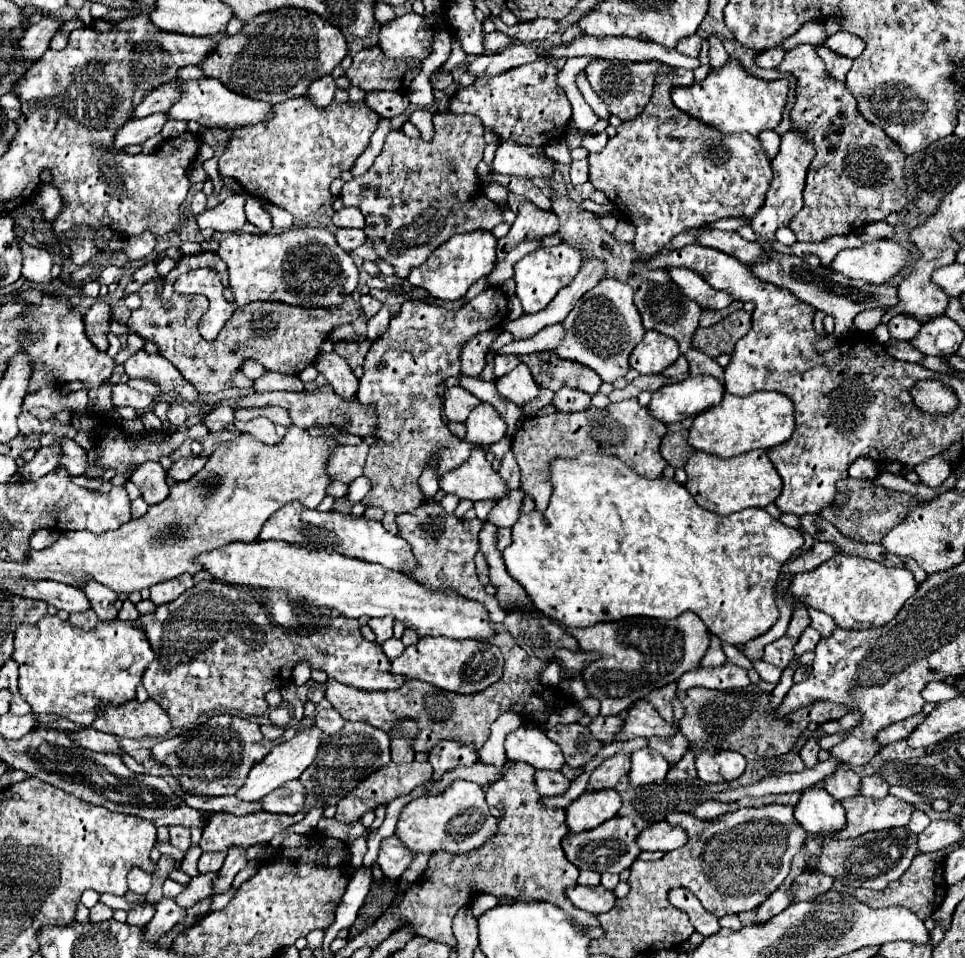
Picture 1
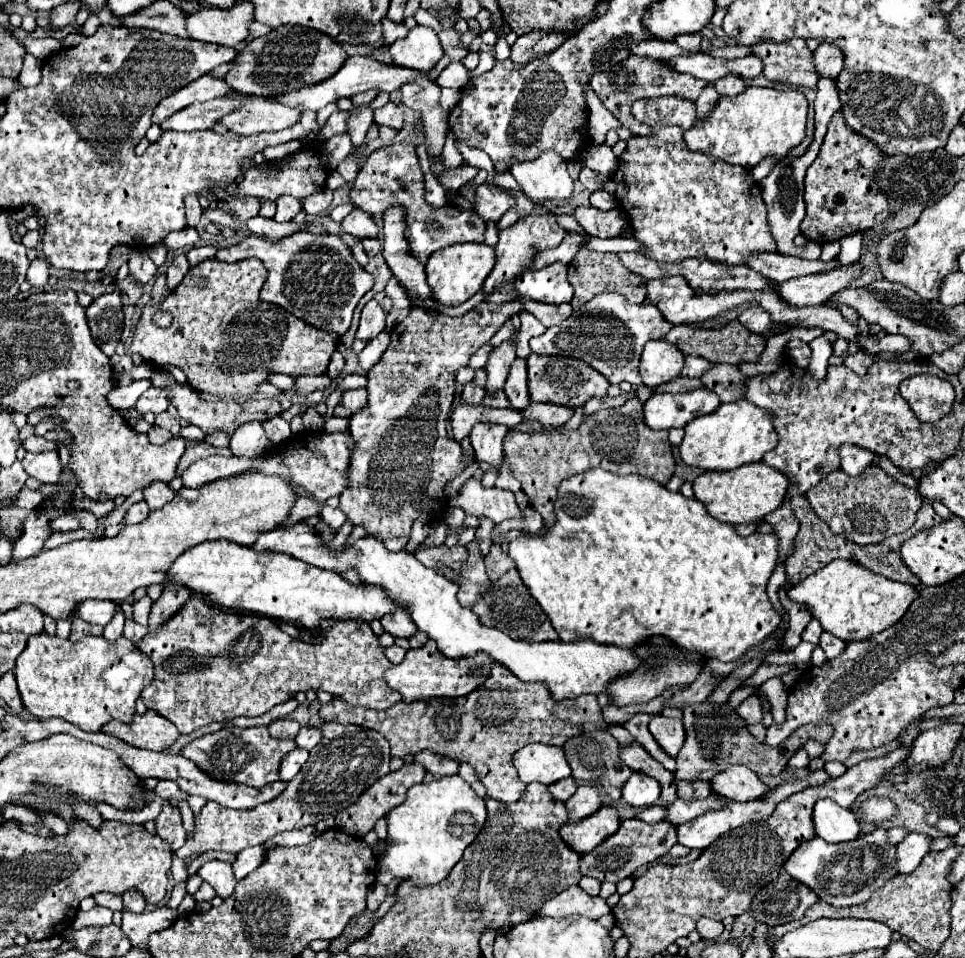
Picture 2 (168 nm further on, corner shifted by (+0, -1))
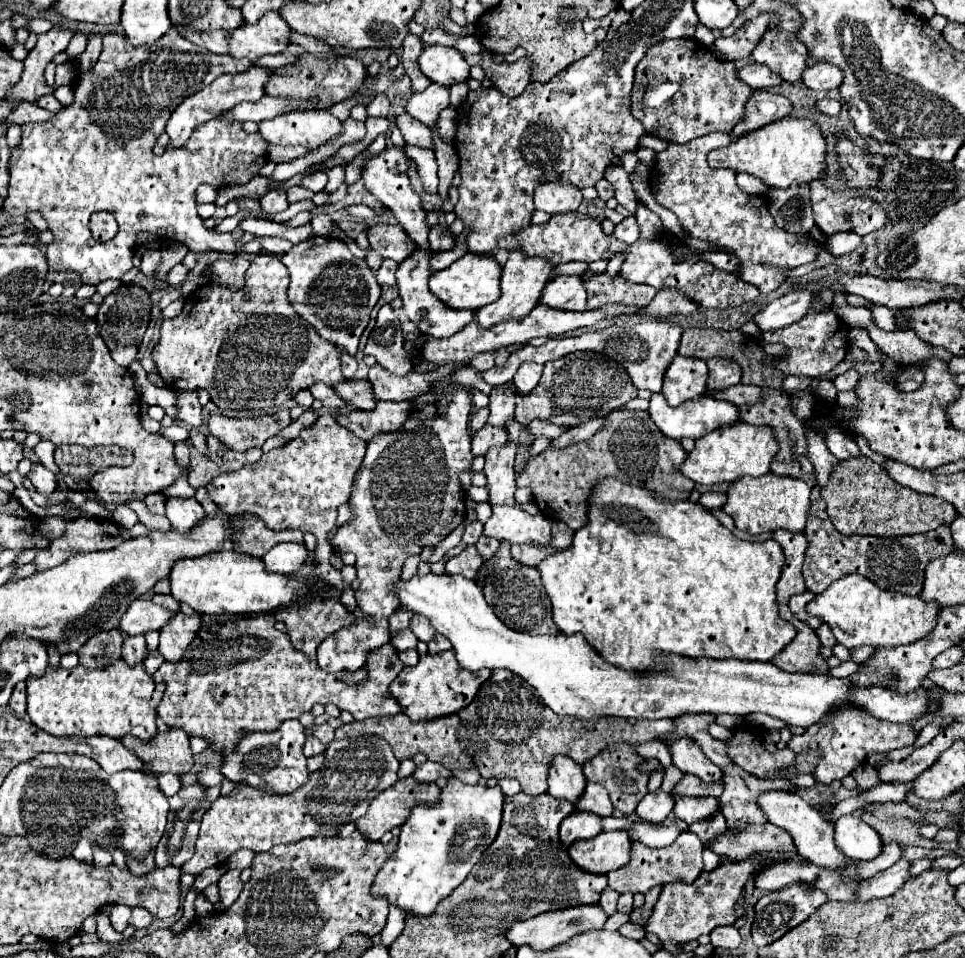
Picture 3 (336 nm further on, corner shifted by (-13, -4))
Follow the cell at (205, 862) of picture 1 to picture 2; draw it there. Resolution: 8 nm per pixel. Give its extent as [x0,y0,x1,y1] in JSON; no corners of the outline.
[197,859,237,899]

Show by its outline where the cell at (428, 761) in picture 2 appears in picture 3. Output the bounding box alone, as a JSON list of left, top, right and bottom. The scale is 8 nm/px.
[412,760,452,784]

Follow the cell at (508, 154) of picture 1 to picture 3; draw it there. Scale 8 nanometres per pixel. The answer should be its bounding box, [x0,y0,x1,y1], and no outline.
[534,184,582,214]

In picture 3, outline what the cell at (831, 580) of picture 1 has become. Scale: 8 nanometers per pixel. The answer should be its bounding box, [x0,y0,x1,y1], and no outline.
[806,576,940,648]

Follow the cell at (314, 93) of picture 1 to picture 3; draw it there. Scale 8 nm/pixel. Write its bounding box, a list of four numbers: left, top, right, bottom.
[4,28,268,284]

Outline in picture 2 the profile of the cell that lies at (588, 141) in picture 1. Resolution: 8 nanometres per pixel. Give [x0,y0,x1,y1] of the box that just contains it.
[583,145,617,175]

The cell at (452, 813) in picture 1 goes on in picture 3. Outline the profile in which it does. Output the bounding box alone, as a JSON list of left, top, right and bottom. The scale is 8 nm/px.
[372,778,502,916]

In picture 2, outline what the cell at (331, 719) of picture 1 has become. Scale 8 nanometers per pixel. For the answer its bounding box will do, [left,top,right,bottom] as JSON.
[295,727,321,749]

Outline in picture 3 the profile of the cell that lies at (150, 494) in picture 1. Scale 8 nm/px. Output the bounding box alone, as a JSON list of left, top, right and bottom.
[166,498,206,532]

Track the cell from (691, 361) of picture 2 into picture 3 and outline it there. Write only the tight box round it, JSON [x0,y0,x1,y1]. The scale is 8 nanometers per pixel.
[706,358,742,392]

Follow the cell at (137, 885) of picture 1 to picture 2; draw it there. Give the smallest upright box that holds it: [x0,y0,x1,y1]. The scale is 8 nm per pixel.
[123,889,147,913]

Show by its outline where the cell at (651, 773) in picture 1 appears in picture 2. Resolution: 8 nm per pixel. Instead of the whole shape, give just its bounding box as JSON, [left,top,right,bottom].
[623,771,661,807]

